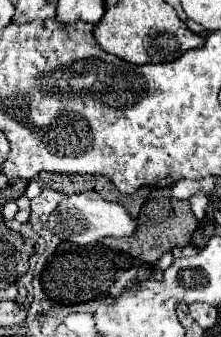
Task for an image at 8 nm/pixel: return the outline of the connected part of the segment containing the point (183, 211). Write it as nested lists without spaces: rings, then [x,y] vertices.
[[[165,187],[165,189],[157,189],[157,191],[151,191],[151,193],[149,193],[145,205],[141,207],[139,227],[137,227],[135,235],[125,237],[125,239],[105,237],[103,243],[105,243],[107,247],[111,247],[111,249],[125,251],[125,253],[129,253],[131,257],[141,259],[141,261],[153,265],[161,255],[171,253],[173,247],[185,247],[185,245],[189,245],[189,241],[191,241],[195,229],[197,229],[197,221],[195,221],[193,213],[191,213],[189,201],[175,199],[175,197],[171,195],[171,189]]]

